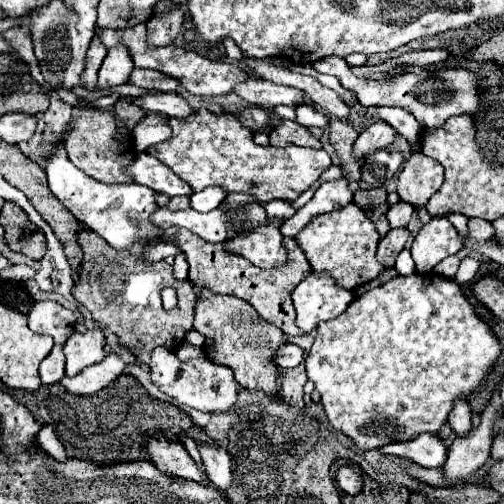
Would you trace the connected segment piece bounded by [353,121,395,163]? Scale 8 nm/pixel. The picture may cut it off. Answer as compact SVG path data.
M377 121L357 137L357 141L353 145L353 157L359 163L363 163L369 153L385 149L393 139L395 139L395 129L391 129L391 125L387 125L383 121Z

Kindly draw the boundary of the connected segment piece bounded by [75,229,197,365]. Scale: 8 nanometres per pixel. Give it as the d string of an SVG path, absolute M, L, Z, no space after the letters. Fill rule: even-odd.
M89 229L81 231L79 243L83 249L83 269L81 269L79 281L75 285L75 299L91 311L93 321L97 323L99 329L117 335L119 343L143 365L151 363L153 349L157 349L157 347L175 349L177 345L183 343L185 335L193 329L195 303L197 303L197 295L193 293L193 285L189 281L175 279L173 267L165 261L159 261L159 265L143 265L143 261L139 261L139 257L135 257L135 253L115 253L115 249L111 249L111 245L107 245L107 241L103 241L99 235L91 233ZM163 287L173 287L177 291L179 301L171 311L165 311L161 307L159 291Z

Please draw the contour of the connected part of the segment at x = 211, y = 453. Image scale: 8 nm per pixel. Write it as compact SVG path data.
M217 445L217 447L199 447L201 459L207 467L207 477L213 483L213 487L221 493L225 493L231 483L233 483L233 473L231 473L231 457L229 453Z

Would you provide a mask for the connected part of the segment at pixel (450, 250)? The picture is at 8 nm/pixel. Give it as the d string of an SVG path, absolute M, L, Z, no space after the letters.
M433 217L425 223L413 239L411 255L419 273L431 273L449 255L455 255L463 247L461 237L447 217Z

